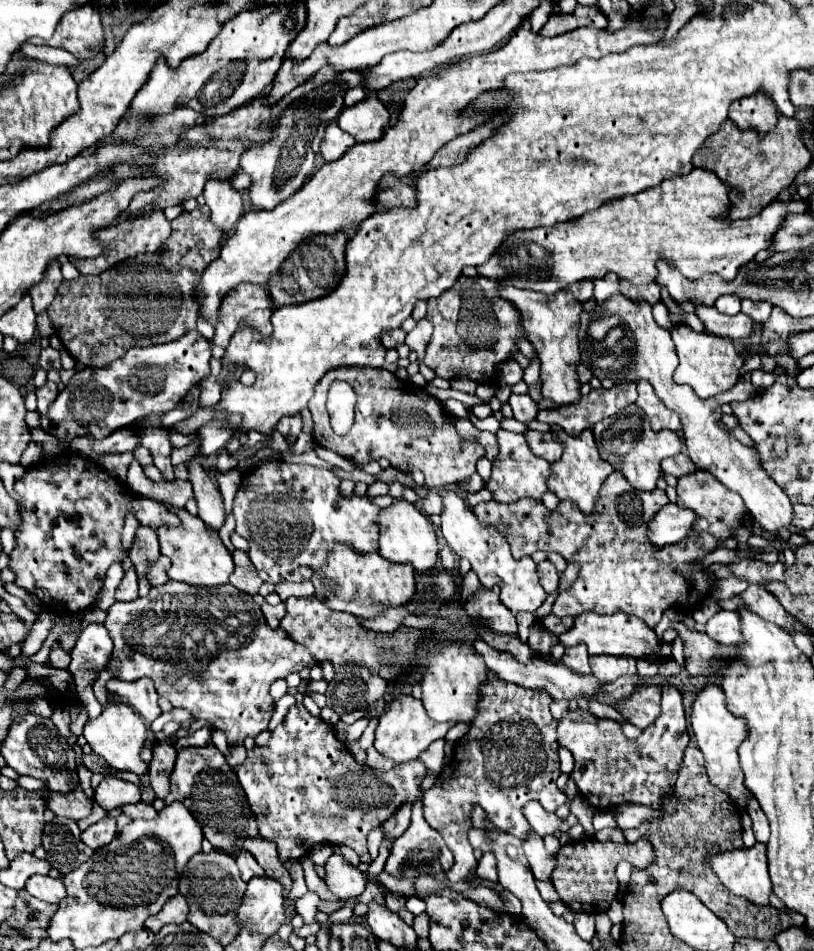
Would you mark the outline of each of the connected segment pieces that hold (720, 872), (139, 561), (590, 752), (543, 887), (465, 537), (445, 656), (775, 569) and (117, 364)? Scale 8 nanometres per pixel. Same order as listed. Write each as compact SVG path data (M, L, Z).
M756 843L750 849L716 853L716 857L710 857L710 865L722 885L734 895L746 897L756 905L768 905L772 883L764 843Z
M138 525L136 529L136 535L134 535L134 543L132 543L132 549L128 551L134 567L136 567L136 573L138 577L146 577L150 567L156 563L158 555L160 555L160 549L158 549L158 537L156 537L156 531L150 529L150 527L144 527L144 525Z
M662 687L660 705L662 711L658 719L646 727L638 739L624 737L620 723L598 719L582 709L566 709L558 721L558 743L570 749L576 761L570 779L578 785L582 797L586 797L596 809L608 809L620 803L640 803L660 809L662 799L672 793L676 773L680 769L680 761L690 737L686 729L682 699L676 687Z
M536 880L536 885L540 895L546 902L551 903L560 900L556 890L550 882Z
M442 491L440 495L444 501L444 511L440 515L442 517L442 533L444 533L444 539L448 541L448 545L454 549L454 553L458 557L466 557L470 561L472 569L476 571L476 575L480 577L480 583L484 587L492 589L496 585L500 589L502 603L512 613L518 613L518 611L534 613L546 599L546 593L538 583L536 563L530 557L514 559L506 537L502 533L498 533L496 529L480 525L476 515L472 513L472 509L466 505L464 497L460 497L454 491Z
M452 641L426 663L422 675L422 703L434 721L472 721L476 717L478 689L486 681L486 665L470 643Z
M746 557L730 565L730 571L734 577L746 579L748 583L758 583L758 585L764 585L766 581L784 581L784 565L780 561L764 563L764 561L754 561Z
M194 329L184 333L180 339L164 343L164 345L152 345L152 347L132 347L124 357L112 361L112 365L104 369L92 369L86 367L84 371L76 373L70 383L64 387L64 391L58 393L56 401L48 407L48 413L40 413L40 429L46 433L52 433L62 439L76 439L76 437L90 437L90 439L104 439L112 435L114 431L132 425L144 417L150 415L164 415L190 393L192 387L200 385L202 379L210 375L210 357L212 357L212 345Z

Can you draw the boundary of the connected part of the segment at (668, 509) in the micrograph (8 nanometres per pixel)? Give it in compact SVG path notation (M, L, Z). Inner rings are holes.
M668 503L656 513L656 517L652 517L648 525L648 541L652 541L652 545L658 547L678 543L686 537L694 519L694 511L682 509L676 503Z

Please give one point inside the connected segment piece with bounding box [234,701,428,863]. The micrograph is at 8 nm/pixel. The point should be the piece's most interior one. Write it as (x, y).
(304, 786)

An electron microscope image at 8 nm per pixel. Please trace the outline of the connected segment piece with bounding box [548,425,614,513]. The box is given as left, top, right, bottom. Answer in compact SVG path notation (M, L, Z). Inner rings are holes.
M550 425L550 431L558 431L558 441L562 443L564 451L562 451L562 457L550 465L552 473L548 477L548 489L556 493L558 499L572 499L582 509L582 513L592 513L604 479L614 471L612 465L600 457L598 447L594 443L592 429L584 429L580 437L566 435L558 425Z

